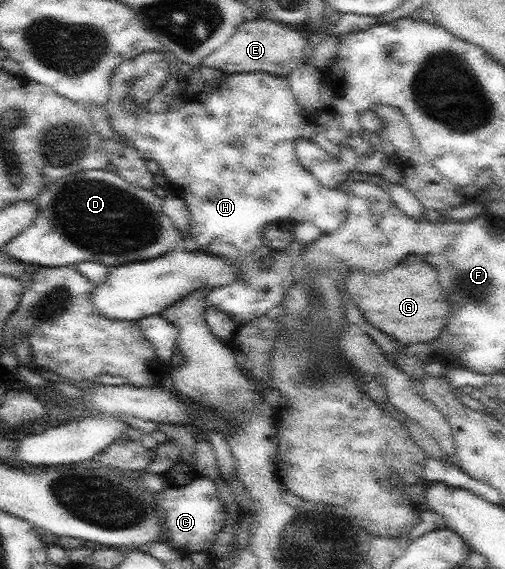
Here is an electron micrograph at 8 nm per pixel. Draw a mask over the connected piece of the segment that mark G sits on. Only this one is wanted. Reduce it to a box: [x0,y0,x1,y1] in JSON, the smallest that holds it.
[345,255,451,346]

